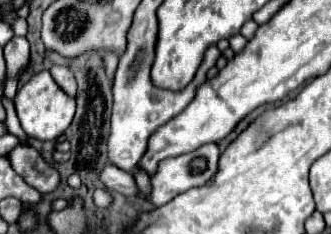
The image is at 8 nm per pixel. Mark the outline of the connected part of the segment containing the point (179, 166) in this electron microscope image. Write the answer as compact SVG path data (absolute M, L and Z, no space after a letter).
M207 143L191 153L161 161L157 173L149 177L151 193L145 195L145 199L159 207L183 191L205 185L217 171L217 161L219 149L215 143Z

